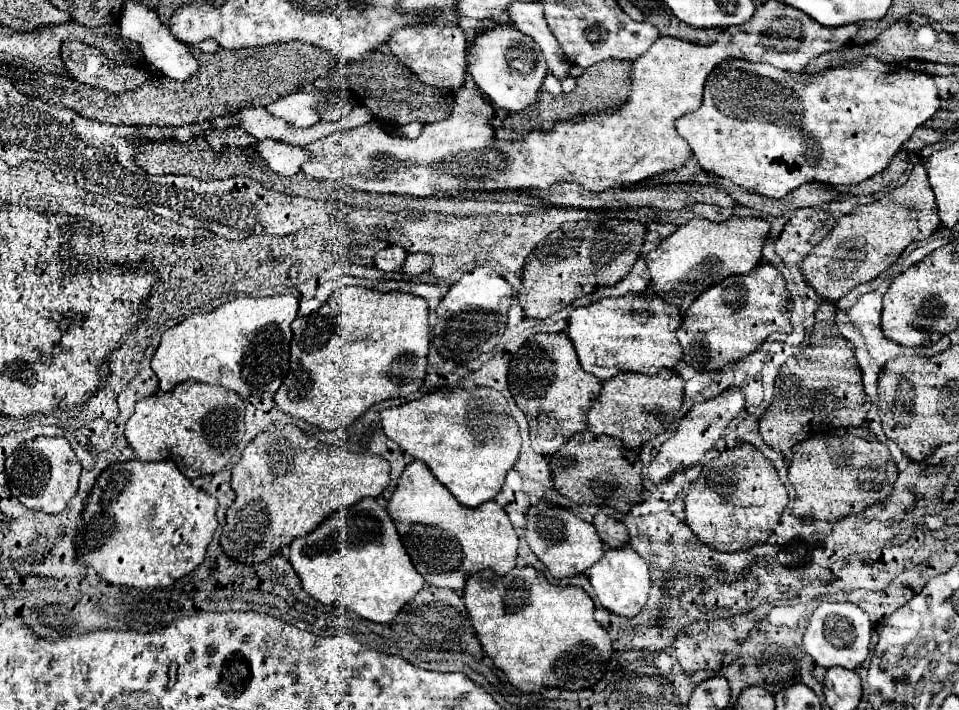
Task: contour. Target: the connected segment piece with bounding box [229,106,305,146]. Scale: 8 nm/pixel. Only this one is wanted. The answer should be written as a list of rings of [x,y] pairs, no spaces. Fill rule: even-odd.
[[[265,106],[243,108],[237,114],[231,114],[229,122],[231,126],[243,128],[257,140],[273,138],[291,146],[305,146],[305,128],[293,128],[287,122],[273,118]]]

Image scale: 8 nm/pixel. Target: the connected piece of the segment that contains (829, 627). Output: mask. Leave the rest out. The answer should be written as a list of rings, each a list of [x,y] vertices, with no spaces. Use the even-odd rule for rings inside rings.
[[[823,602],[813,612],[809,626],[803,636],[805,652],[821,666],[843,666],[855,670],[869,654],[869,640],[871,640],[871,622],[869,616],[855,604],[829,604]]]

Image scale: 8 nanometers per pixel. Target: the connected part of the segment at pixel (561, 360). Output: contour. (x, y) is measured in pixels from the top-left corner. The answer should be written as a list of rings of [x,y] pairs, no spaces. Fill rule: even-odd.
[[[533,334],[511,360],[509,390],[527,416],[533,450],[555,454],[573,432],[585,430],[587,412],[601,394],[601,380],[581,368],[567,334]]]

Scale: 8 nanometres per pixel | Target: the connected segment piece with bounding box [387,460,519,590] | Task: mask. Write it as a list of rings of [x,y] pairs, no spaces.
[[[411,460],[405,466],[403,474],[399,476],[397,488],[393,490],[393,494],[389,498],[387,508],[389,508],[389,516],[393,518],[397,532],[401,536],[401,542],[403,542],[407,554],[411,556],[417,572],[431,586],[463,590],[465,580],[479,570],[491,568],[495,574],[505,576],[515,566],[519,536],[513,530],[513,524],[511,524],[507,512],[495,500],[489,500],[477,508],[465,508],[463,504],[457,502],[455,496],[451,496],[451,492],[447,492],[447,488],[429,472],[425,462],[421,462],[421,460]]]

